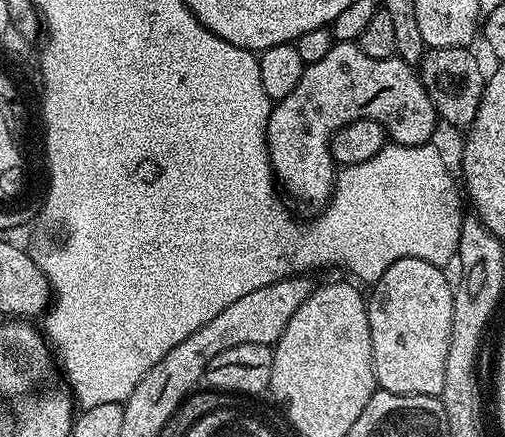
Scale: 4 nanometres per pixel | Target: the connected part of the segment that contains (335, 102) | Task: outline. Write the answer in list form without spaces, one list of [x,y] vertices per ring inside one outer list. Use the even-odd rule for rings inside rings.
[[[337,42],[319,62],[307,64],[303,78],[287,98],[276,101],[273,113],[267,122],[267,146],[273,175],[280,187],[285,188],[301,204],[310,204],[320,209],[333,199],[335,165],[329,152],[333,133],[345,124],[356,120],[374,120],[385,128],[385,135],[392,143],[403,146],[419,146],[434,139],[433,131],[439,125],[437,107],[431,102],[427,90],[421,85],[420,75],[400,58],[376,60],[367,58],[363,50],[353,42]]]

